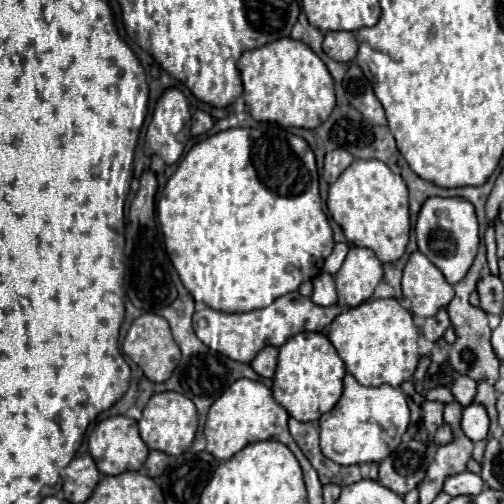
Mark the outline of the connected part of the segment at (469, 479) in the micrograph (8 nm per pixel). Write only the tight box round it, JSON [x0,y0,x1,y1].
[443,472,483,496]

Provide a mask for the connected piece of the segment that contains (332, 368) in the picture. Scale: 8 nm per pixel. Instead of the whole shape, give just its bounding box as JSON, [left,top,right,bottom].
[271,332,345,422]

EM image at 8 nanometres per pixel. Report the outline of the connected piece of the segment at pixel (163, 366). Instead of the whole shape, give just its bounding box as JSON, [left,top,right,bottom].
[123,312,181,382]

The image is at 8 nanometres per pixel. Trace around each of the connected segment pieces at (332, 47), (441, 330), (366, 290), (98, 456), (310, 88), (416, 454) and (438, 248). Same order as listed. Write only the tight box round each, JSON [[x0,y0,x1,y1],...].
[[323,32,357,62],[423,308,451,342],[335,246,383,306],[89,416,149,474],[237,38,335,128],[379,440,427,496],[415,196,479,284]]

